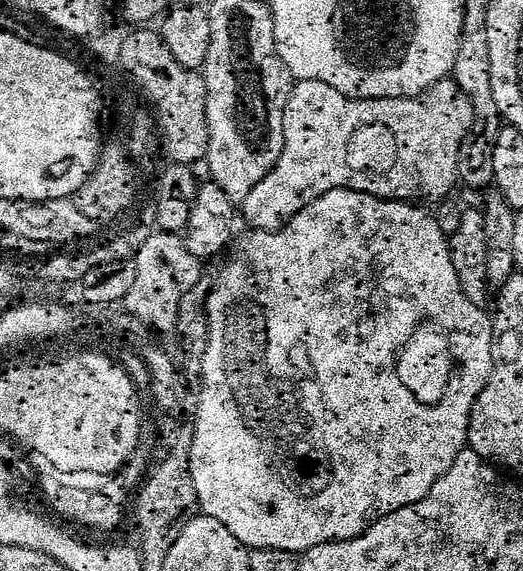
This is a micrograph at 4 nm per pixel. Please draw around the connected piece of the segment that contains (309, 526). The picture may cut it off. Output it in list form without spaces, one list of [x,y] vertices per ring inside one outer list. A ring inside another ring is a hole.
[[[349,190],[326,192],[322,196],[317,196],[311,204],[305,204],[300,215],[290,217],[289,220],[283,223],[279,231],[251,231],[249,233],[251,236],[243,242],[242,249],[223,266],[222,273],[218,276],[218,284],[216,280],[216,283],[211,287],[209,296],[206,297],[208,346],[204,350],[204,358],[202,359],[202,389],[197,397],[198,411],[193,413],[192,416],[192,423],[194,425],[194,437],[192,438],[192,446],[190,447],[192,486],[196,486],[196,498],[198,499],[200,512],[204,515],[210,515],[212,518],[216,518],[221,525],[226,526],[248,549],[279,548],[280,550],[288,550],[295,554],[301,554],[307,550],[313,550],[317,544],[326,544],[330,540],[351,540],[352,537],[365,532],[371,524],[375,524],[382,516],[392,514],[396,510],[400,510],[404,506],[408,506],[412,502],[424,498],[424,494],[428,494],[430,487],[442,477],[444,470],[448,470],[448,466],[452,466],[456,454],[460,454],[460,450],[467,447],[466,431],[468,430],[468,422],[470,421],[470,411],[474,405],[475,398],[478,397],[478,391],[486,385],[486,380],[490,377],[490,372],[494,368],[492,320],[485,307],[473,304],[472,301],[462,293],[460,278],[456,278],[456,270],[452,266],[447,233],[440,230],[440,226],[434,221],[433,215],[431,215],[429,211],[425,212],[424,209],[418,207],[422,206],[414,202],[383,200],[382,197],[370,196],[367,192],[351,192]],[[431,314],[434,314],[434,319],[440,320],[444,324],[451,324],[453,328],[468,326],[468,329],[465,331],[465,339],[462,346],[463,358],[466,362],[466,365],[464,365],[465,376],[452,387],[447,399],[443,400],[443,405],[440,408],[423,408],[421,402],[413,396],[412,391],[408,390],[408,387],[404,386],[404,382],[397,376],[397,370],[395,368],[395,359],[398,352],[401,351],[408,342],[414,330],[419,327],[420,323],[423,321],[423,316],[431,316]],[[476,330],[478,332],[478,339],[473,339],[470,336],[475,333]]]

